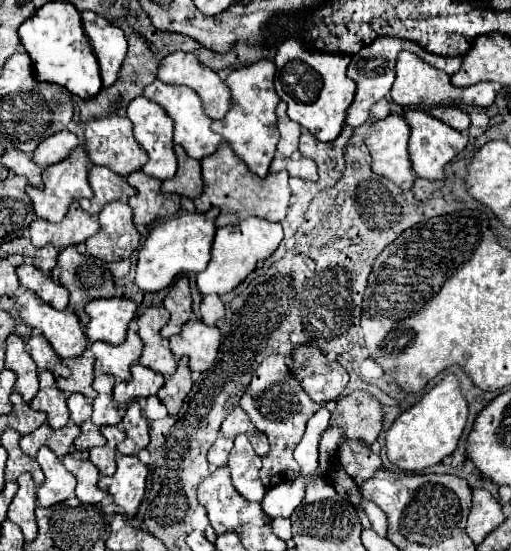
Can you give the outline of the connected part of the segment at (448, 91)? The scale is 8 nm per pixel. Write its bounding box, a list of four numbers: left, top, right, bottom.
[391,51,495,107]

